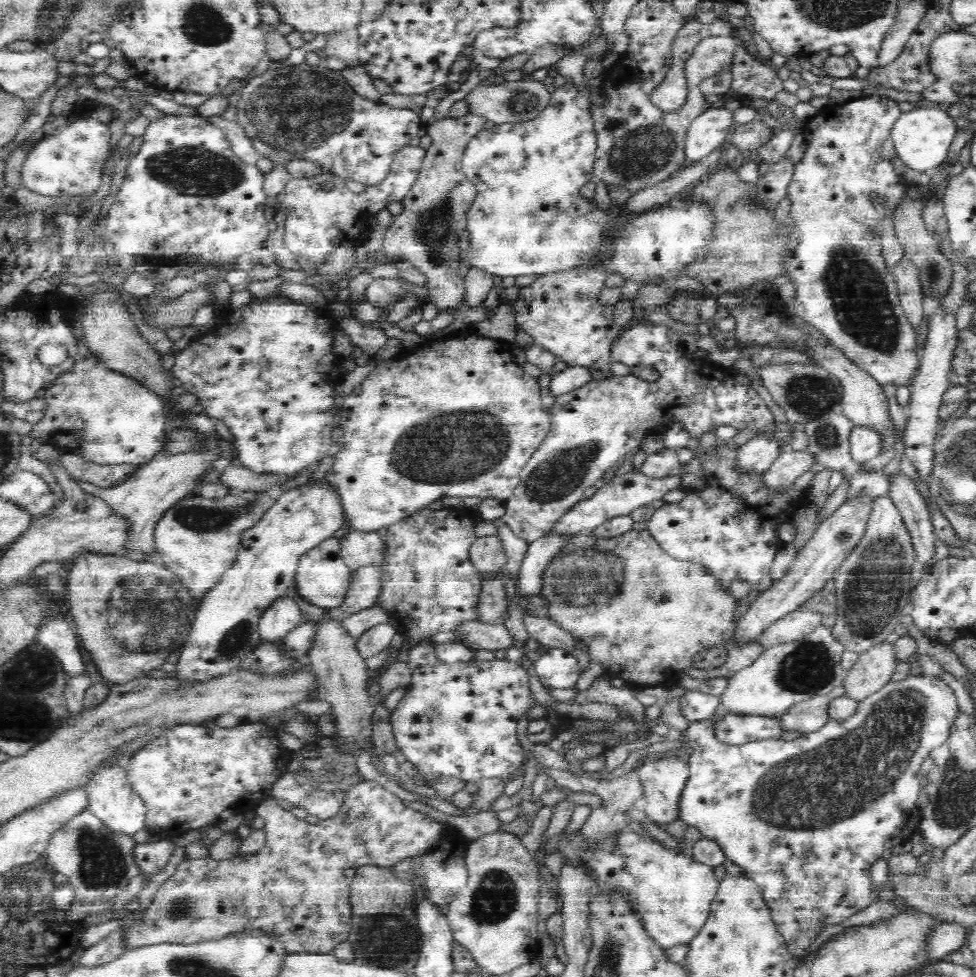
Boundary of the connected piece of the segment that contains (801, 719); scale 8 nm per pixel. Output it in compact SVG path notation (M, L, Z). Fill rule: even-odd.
M841 683L829 694L818 695L792 706L787 713L780 716L784 721L784 730L786 732L796 730L803 733L804 731L815 731L822 728L830 719L828 708L831 703L836 698L847 695L847 687Z

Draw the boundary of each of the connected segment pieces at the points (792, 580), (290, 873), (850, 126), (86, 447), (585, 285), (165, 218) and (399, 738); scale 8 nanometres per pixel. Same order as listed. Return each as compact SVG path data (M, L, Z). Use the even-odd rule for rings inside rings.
M871 497L860 498L854 502L842 503L835 512L823 523L818 524L812 538L800 545L794 560L780 578L772 581L769 588L760 591L757 598L750 602L749 610L741 618L737 638L748 642L752 638L758 638L772 622L782 618L801 606L814 596L814 593L822 590L826 582L833 580L839 566L854 550L860 537L864 534L867 516L870 510Z
M365 780L348 790L340 812L330 820L298 819L276 799L266 796L257 802L255 814L264 818L264 846L253 853L238 853L219 861L206 856L183 858L175 867L176 872L156 889L140 918L123 928L119 940L126 951L162 943L197 943L231 932L260 928L283 939L290 953L330 953L336 945L346 941L350 932L350 878L344 875L344 870L362 865L392 866L402 859L422 855L434 842L446 838L453 827L406 807L376 781Z
M880 96L860 97L852 102L830 105L828 108L819 112L810 120L806 121L804 135L808 142L808 148L804 157L795 165L795 176L791 188L788 190L792 208L789 218L796 221L796 230L792 232L791 246L792 250L788 273L794 280L796 287L796 296L794 300L795 313L800 315L804 321L812 323L818 327L824 334L827 334L836 345L840 347L849 357L863 366L882 386L896 386L896 388L911 388L915 384L916 376L920 372L921 363L921 344L918 343L919 335L916 327L908 321L907 314L904 313L902 301L898 294L898 285L896 284L894 275L887 270L887 264L881 255L880 243L876 241L876 237L868 237L868 226L877 226L884 214L890 213L896 208L898 200L902 198L902 194L908 192L908 183L902 177L896 174L896 170L892 169L891 159L896 156L892 145L888 141L888 132L892 123L898 118L900 104L897 101Z
M91 355L84 362L78 362L70 374L62 374L47 388L44 397L48 399L48 410L44 419L32 427L31 436L62 448L64 453L80 453L100 464L139 466L160 450L166 440L164 425L167 422L162 410L162 396L132 378L106 370Z
M591 269L538 276L530 286L520 287L517 298L512 301L514 324L517 324L515 328L524 330L526 334L532 336L534 344L556 354L558 360L566 362L570 367L606 370L610 362L612 344L621 329L613 323L613 320L602 315L603 307L595 299L595 292L604 287L605 280L604 271Z
M165 114L150 121L136 154L128 160L124 182L105 220L105 234L115 246L112 251L132 254L140 260L186 254L189 257L200 256L205 265L226 269L236 257L261 248L268 238L264 209L270 200L264 182L264 172L256 163L237 158L224 130L209 118L196 114Z
M429 639L409 654L411 668L409 684L404 696L390 711L389 721L396 749L429 787L446 781L464 783L484 778L507 778L521 766L524 748L518 740L520 720L536 706L532 695L532 676L524 668L524 660L494 658L494 660L468 660L442 662Z

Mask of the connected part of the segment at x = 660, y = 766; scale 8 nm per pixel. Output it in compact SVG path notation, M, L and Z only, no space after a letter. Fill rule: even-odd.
M677 757L660 760L645 760L638 767L638 776L644 790L646 800L645 813L656 826L670 826L682 818L682 801L684 788L689 778L689 764Z

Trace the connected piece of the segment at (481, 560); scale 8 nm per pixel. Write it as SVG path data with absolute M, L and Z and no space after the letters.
M500 535L478 537L472 544L470 552L472 563L482 572L497 569L506 564L506 551Z

